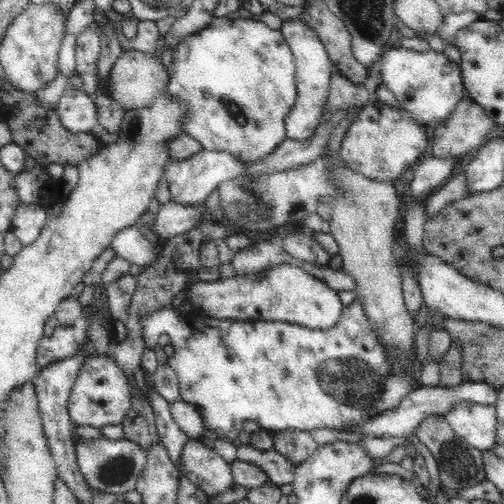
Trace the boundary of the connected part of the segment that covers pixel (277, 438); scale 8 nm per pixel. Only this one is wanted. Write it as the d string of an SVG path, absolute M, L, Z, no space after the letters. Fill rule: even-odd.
M287 429L270 432L273 434L273 449L286 456L286 459L295 466L298 466L306 458L310 458L319 448L308 431Z

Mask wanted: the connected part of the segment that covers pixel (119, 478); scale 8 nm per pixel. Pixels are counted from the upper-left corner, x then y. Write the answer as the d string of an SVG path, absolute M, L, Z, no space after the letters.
M105 437L98 440L78 440L76 446L76 461L80 473L90 489L96 494L112 493L122 495L136 490L136 482L147 464L147 451L140 448L138 444L125 439L108 440Z

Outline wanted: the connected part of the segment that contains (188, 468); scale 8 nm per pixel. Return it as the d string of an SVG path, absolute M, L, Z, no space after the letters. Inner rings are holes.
M202 438L190 439L183 447L181 455L182 473L208 497L218 498L235 485L230 464L206 447Z

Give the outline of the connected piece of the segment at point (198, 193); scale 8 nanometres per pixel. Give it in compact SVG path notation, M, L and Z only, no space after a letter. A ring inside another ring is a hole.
M202 150L190 158L172 159L164 170L164 176L168 182L171 200L186 206L198 206L205 202L218 184L238 176L244 168L245 166L239 162L238 158L229 152Z

